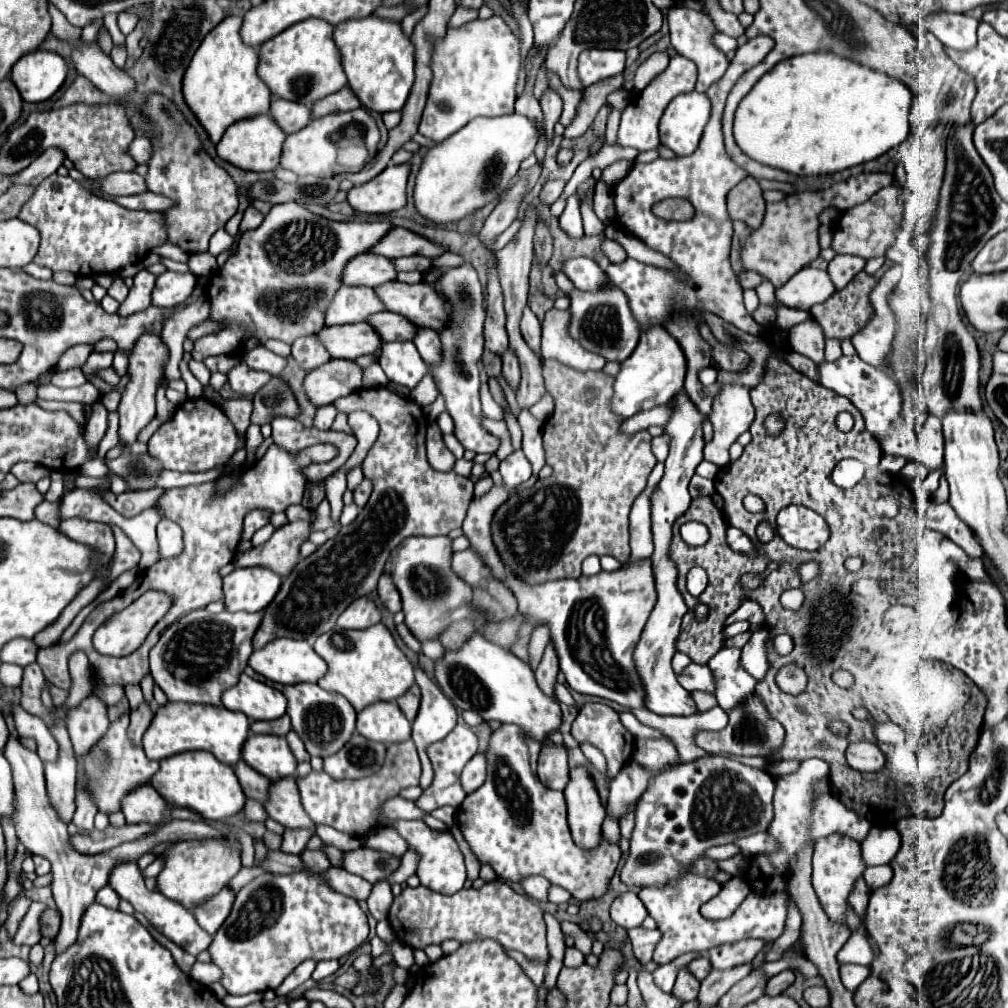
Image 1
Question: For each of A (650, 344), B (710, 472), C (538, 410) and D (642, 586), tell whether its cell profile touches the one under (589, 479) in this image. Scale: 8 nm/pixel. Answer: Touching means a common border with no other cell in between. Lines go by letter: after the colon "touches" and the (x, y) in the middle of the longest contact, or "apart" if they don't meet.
A: touches (609, 402)
B: apart
C: touches (553, 405)
D: touches (542, 583)

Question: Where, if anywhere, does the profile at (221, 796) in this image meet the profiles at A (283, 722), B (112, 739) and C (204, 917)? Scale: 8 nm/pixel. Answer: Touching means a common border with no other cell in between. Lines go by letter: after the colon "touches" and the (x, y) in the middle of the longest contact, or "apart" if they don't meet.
A: apart
B: touches (155, 772)
C: apart

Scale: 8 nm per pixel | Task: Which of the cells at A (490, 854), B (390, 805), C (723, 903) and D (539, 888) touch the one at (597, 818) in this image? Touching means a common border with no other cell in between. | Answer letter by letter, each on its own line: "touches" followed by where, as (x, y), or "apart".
A: touches (570, 831)
B: apart
C: apart
D: apart

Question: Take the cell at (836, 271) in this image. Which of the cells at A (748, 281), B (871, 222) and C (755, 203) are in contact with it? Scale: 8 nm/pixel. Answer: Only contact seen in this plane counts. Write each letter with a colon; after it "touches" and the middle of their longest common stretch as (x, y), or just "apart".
A: apart
B: touches (852, 254)
C: apart

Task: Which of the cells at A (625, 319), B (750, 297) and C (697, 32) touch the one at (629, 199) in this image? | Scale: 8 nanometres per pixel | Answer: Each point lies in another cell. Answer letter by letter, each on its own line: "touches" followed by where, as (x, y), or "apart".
A: touches (628, 305)
B: touches (744, 305)
C: touches (717, 80)

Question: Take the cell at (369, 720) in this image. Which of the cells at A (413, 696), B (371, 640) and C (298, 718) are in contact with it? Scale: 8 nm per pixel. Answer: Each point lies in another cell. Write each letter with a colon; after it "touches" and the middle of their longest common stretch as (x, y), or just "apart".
A: touches (402, 712)
B: touches (375, 702)
C: touches (355, 722)

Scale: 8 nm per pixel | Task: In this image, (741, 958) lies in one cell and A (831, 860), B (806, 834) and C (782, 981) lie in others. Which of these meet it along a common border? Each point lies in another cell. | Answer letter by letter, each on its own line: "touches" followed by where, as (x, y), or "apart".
A: apart
B: touches (737, 942)
C: apart

